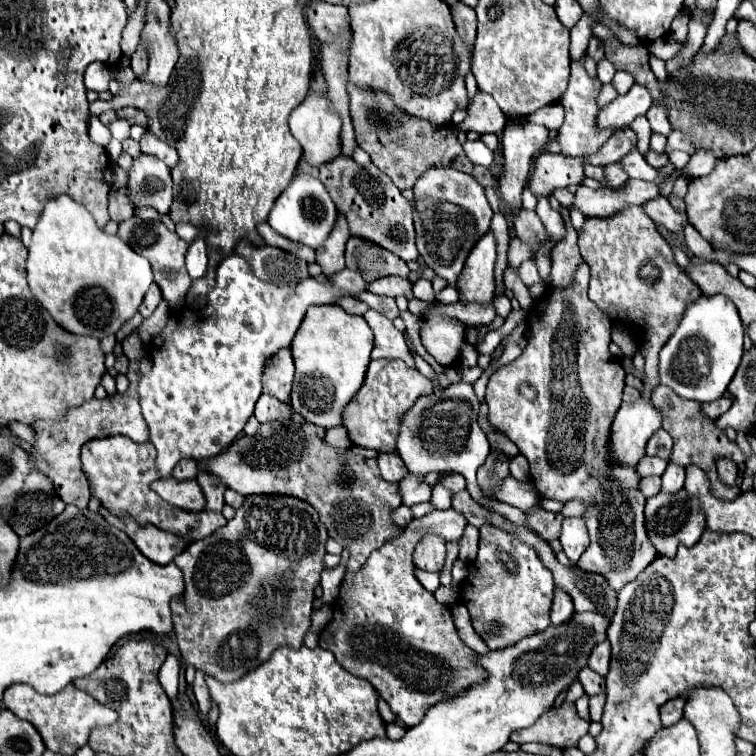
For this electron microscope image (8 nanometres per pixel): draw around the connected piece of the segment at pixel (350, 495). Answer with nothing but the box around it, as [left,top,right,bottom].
[196,422,402,572]

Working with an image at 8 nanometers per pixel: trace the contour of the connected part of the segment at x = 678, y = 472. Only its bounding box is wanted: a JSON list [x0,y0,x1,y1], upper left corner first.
[662,464,684,494]

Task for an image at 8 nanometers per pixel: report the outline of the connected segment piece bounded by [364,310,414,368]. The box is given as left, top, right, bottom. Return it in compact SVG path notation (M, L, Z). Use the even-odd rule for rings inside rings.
M368 310L364 314L364 320L368 322L368 326L374 332L374 350L372 350L374 360L378 360L378 358L398 358L398 360L404 360L410 368L414 368L412 352L408 350L408 346L404 342L404 334L396 330L392 320L384 318L376 310Z

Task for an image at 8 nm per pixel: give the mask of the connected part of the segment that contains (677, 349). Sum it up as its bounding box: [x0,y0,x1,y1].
[658,296,744,402]

